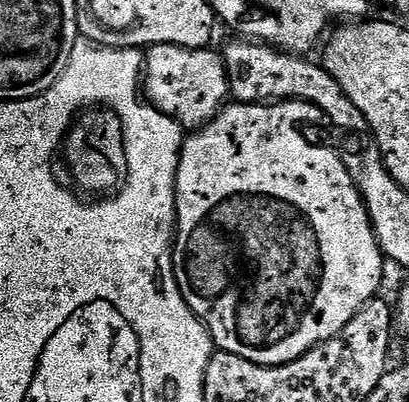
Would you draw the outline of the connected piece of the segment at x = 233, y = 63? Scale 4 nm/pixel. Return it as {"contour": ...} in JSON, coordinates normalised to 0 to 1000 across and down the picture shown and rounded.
{"contour":[[[577,100],[543,124],[548,167],[557,182],[557,221],[577,254],[609,259],[682,259],[707,249],[741,259],[756,254],[775,264],[817,311],[851,333],[902,331],[900,301],[866,259],[856,259],[856,239],[836,229],[836,209],[807,189],[780,152],[731,134],[704,134],[677,124],[643,104],[623,100]]]}

